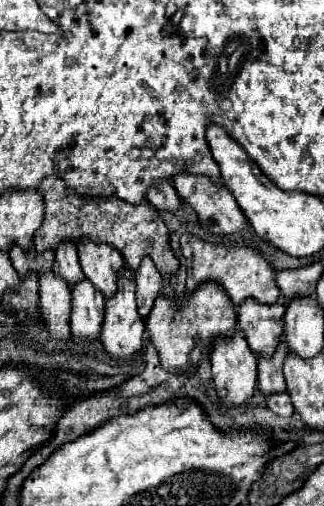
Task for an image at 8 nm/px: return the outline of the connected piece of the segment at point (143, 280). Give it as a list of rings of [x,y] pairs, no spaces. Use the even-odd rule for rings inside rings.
[[[144,258],[136,272],[136,298],[138,298],[136,302],[138,302],[138,312],[144,320],[154,308],[154,302],[160,296],[160,290],[162,290],[162,276],[158,274],[152,260]]]

